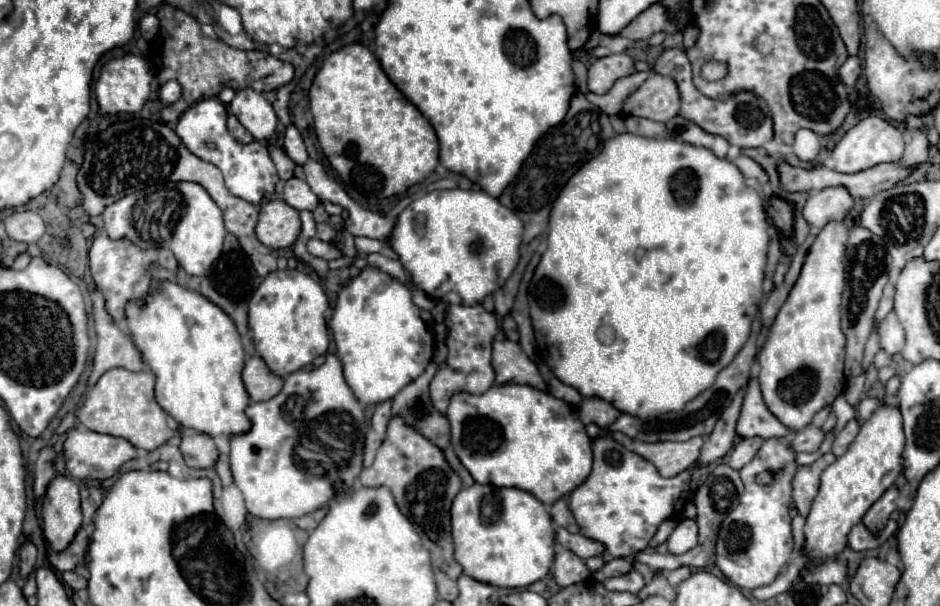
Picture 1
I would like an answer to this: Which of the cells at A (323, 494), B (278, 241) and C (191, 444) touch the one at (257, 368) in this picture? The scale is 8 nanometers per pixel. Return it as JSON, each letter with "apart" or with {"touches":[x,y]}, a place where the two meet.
{"A":{"touches":[278,391]},"B":"apart","C":"apart"}

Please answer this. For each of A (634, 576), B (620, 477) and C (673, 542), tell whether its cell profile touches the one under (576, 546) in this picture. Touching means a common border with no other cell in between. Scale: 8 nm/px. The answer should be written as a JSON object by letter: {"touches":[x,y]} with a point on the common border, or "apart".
{"A":"apart","B":{"touches":[594,540]},"C":"apart"}

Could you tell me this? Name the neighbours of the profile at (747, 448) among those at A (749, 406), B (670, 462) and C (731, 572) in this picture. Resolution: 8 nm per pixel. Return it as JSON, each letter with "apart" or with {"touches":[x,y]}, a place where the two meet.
{"A":{"touches":[752,436]},"B":"apart","C":{"touches":[754,457]}}

